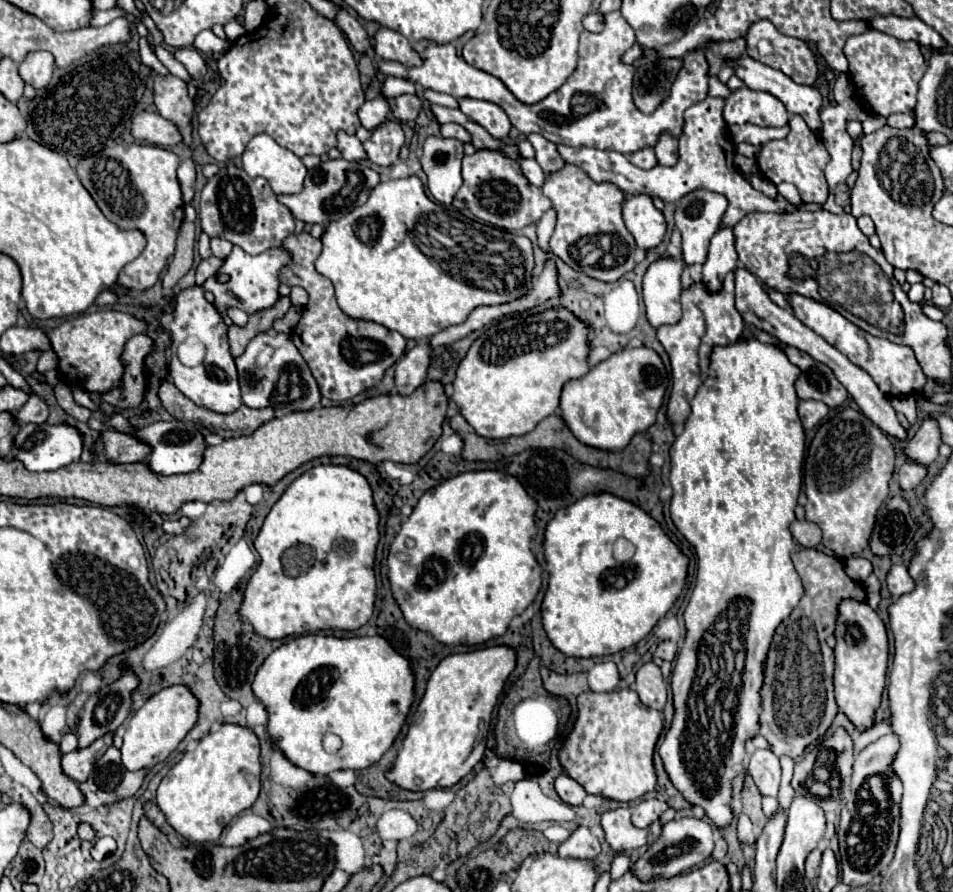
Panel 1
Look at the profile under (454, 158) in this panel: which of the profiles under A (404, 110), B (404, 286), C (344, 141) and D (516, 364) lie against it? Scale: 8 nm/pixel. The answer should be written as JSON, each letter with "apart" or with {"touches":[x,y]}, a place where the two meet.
{"A":"apart","B":{"touches":[443,203]},"C":"apart","D":"apart"}

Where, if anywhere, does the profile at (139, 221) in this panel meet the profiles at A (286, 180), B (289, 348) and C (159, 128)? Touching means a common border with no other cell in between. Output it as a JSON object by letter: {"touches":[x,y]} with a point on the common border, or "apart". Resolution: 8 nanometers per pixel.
{"A":"apart","B":"apart","C":{"touches":[151,144]}}

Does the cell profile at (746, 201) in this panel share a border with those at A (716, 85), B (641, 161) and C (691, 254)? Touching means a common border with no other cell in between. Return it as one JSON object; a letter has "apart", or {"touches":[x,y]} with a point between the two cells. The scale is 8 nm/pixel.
{"A":{"touches":[717,96]},"B":{"touches":[639,166]},"C":{"touches":[713,192]}}

